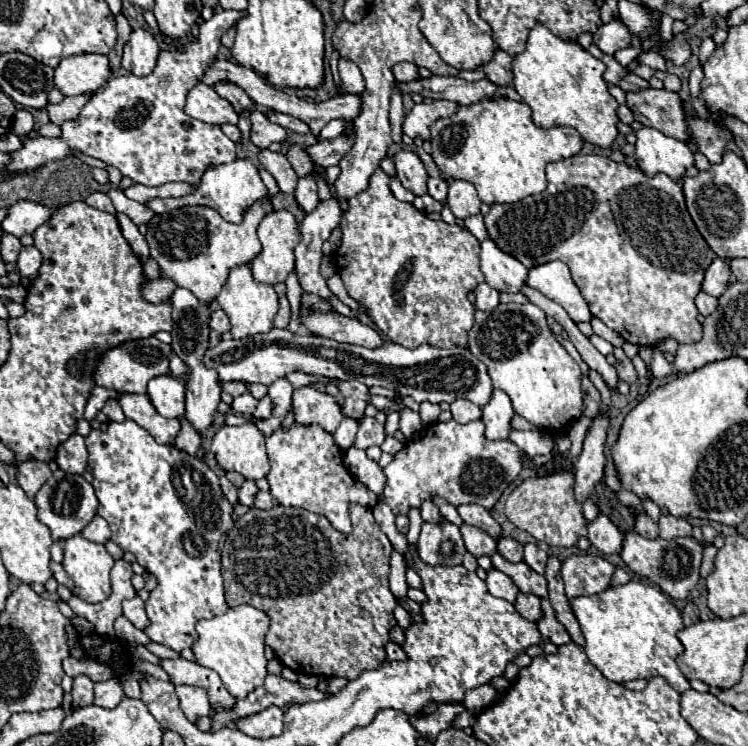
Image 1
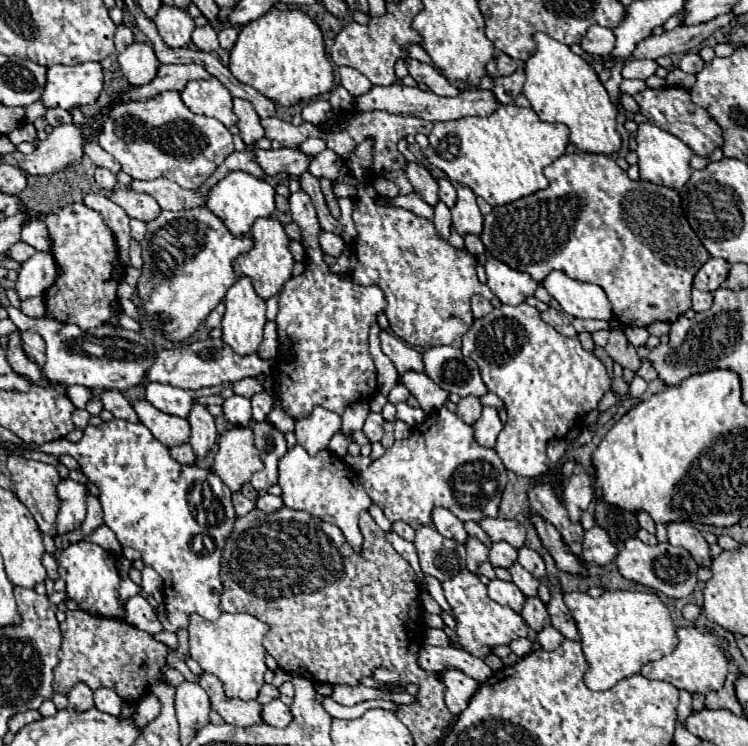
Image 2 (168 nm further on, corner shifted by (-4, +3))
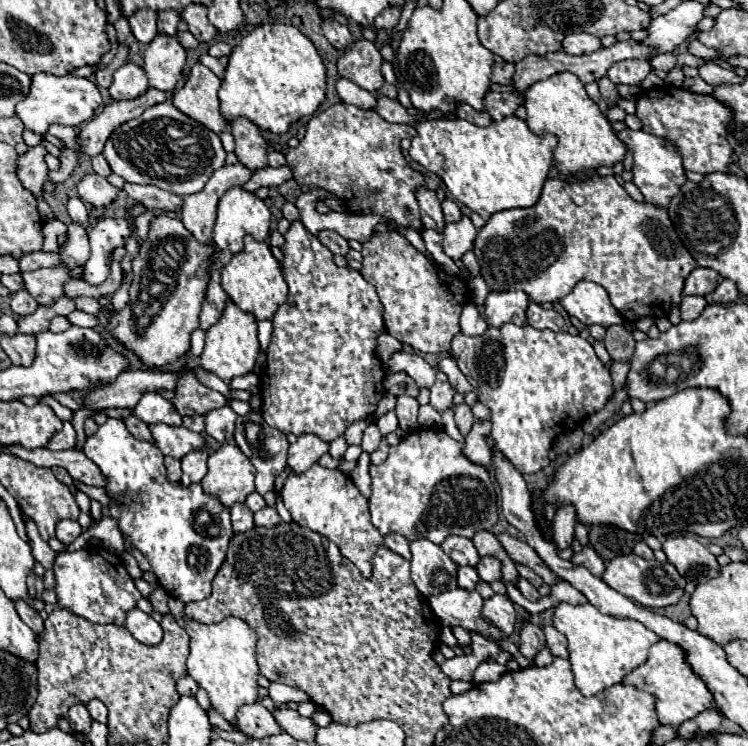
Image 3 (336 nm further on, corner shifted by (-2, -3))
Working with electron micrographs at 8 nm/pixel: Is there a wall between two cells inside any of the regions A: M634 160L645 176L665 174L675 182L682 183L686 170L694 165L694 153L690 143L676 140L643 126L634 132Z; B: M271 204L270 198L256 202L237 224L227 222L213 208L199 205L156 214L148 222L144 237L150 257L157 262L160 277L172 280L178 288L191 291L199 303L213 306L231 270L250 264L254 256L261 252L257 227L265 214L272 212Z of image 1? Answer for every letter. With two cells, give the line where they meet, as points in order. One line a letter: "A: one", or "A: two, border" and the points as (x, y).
A: one
B: one

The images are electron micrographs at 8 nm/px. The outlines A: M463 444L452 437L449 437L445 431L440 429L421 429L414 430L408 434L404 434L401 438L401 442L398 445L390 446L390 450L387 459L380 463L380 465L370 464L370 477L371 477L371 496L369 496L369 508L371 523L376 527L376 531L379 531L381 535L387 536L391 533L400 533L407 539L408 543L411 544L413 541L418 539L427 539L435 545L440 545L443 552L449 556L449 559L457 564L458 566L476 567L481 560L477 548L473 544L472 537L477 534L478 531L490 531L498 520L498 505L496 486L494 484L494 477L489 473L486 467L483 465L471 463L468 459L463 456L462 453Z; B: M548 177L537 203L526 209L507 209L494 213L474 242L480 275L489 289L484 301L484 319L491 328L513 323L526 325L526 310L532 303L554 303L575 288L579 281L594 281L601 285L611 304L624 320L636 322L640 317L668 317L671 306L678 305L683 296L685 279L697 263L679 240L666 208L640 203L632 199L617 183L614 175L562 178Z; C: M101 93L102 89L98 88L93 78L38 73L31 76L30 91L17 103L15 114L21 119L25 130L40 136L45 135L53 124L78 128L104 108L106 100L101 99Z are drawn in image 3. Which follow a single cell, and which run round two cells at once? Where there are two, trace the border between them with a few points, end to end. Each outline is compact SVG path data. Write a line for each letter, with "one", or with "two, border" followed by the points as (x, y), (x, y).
A: two, border (471, 539), (450, 534), (440, 546)
B: two, border (490, 292), (522, 290), (529, 302)
C: one

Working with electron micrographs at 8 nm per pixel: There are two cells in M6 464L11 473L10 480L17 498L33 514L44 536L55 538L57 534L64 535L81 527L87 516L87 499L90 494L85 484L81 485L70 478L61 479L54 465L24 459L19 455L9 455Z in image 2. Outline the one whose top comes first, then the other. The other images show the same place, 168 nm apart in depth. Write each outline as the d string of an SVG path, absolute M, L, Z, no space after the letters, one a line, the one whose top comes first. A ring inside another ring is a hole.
M15 454L8 456L6 464L9 473L11 473L10 480L12 481L12 488L17 498L33 514L33 518L37 521L37 525L39 525L39 529L41 529L44 536L49 535L49 537L55 538L57 536L55 518L59 508L56 486L60 480L56 467L52 464L49 465L49 463L33 461L33 459L24 459L24 457Z
M65 478L59 480L56 495L59 508L55 518L56 533L64 535L79 529L87 516L87 499L90 494L86 485Z

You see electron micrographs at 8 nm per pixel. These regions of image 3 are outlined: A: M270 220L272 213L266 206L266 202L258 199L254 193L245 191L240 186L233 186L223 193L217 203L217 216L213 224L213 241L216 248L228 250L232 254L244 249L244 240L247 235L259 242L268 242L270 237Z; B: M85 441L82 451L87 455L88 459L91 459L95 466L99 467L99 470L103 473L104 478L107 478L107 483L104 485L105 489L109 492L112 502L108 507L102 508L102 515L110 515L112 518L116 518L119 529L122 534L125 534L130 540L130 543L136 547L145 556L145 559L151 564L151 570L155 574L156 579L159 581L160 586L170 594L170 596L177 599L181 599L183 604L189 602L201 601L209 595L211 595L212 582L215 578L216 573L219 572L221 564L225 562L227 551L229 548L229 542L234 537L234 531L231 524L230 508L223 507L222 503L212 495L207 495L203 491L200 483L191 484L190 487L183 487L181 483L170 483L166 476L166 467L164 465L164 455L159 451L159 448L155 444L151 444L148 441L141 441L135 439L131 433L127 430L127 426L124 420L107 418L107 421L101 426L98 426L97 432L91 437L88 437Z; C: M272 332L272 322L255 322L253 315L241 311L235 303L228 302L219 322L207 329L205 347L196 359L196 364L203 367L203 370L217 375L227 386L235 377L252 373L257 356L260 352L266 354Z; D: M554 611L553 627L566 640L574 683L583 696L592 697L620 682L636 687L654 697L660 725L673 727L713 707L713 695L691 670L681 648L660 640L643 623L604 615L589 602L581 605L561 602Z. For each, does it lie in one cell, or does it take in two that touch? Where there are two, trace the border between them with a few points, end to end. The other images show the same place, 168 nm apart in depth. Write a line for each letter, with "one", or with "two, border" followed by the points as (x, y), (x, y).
A: one
B: one
C: two, border (258, 322), (257, 339), (260, 351)
D: two, border (660, 640), (649, 648), (646, 659), (631, 670), (621, 681)

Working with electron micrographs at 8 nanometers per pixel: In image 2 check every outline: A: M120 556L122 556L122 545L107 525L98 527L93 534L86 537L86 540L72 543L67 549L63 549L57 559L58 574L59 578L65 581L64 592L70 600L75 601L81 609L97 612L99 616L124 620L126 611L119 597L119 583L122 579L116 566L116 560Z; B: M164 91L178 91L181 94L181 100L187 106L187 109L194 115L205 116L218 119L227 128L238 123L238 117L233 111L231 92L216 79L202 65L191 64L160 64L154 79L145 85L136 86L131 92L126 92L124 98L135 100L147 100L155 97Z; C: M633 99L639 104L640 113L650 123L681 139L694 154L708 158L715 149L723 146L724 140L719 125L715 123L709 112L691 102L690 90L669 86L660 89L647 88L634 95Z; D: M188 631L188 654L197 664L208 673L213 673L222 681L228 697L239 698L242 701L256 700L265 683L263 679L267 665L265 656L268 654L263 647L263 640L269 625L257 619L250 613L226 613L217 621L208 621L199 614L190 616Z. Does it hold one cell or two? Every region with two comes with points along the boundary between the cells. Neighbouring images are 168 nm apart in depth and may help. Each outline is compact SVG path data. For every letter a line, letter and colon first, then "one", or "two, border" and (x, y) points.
A: two, border (86, 540), (90, 539), (109, 550), (117, 558)
B: two, border (211, 77), (208, 79), (191, 80), (179, 91)
C: one
D: one

